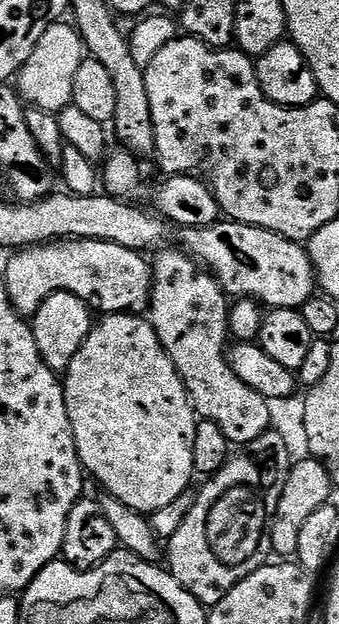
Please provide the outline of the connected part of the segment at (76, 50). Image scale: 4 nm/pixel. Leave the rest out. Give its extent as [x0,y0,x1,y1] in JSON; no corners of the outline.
[17,21,84,113]

